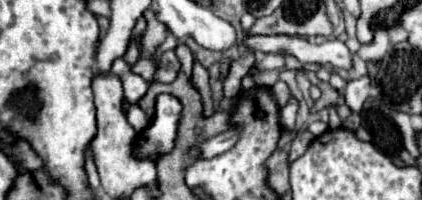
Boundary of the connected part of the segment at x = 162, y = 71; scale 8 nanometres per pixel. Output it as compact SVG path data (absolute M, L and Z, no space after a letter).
M175 50L163 52L155 58L155 82L173 82L179 72L179 60L175 56Z

